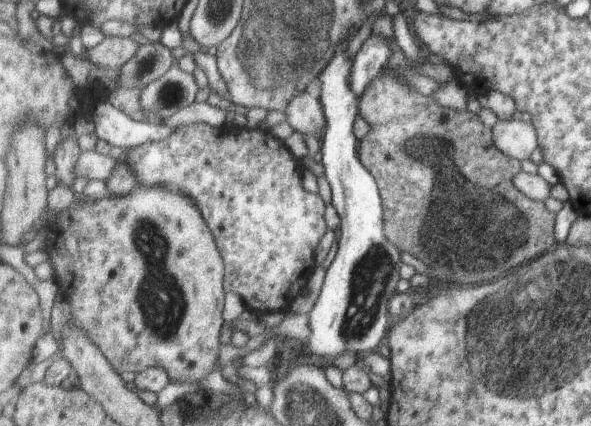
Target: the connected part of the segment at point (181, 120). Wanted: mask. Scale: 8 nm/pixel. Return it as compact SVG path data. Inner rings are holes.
M193 102L191 106L175 112L173 116L161 119L165 125L178 128L193 123L205 123L211 127L223 124L226 112L205 102Z

